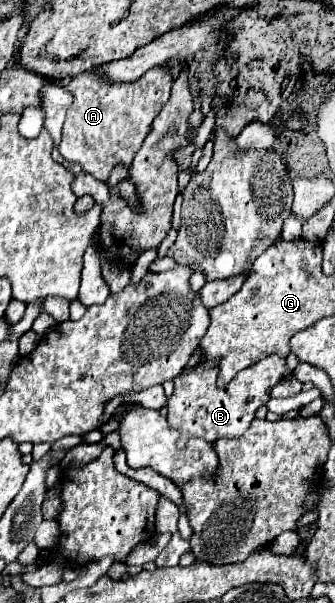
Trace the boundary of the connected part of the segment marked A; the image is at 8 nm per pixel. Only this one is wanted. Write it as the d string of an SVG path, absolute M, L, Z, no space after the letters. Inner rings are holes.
M162 66L128 84L108 84L90 72L82 72L68 80L64 88L74 94L74 102L66 114L60 154L70 162L82 164L84 172L92 174L96 180L106 180L114 164L122 162L124 166L130 166L150 132L152 120L170 98L172 78L168 68Z

